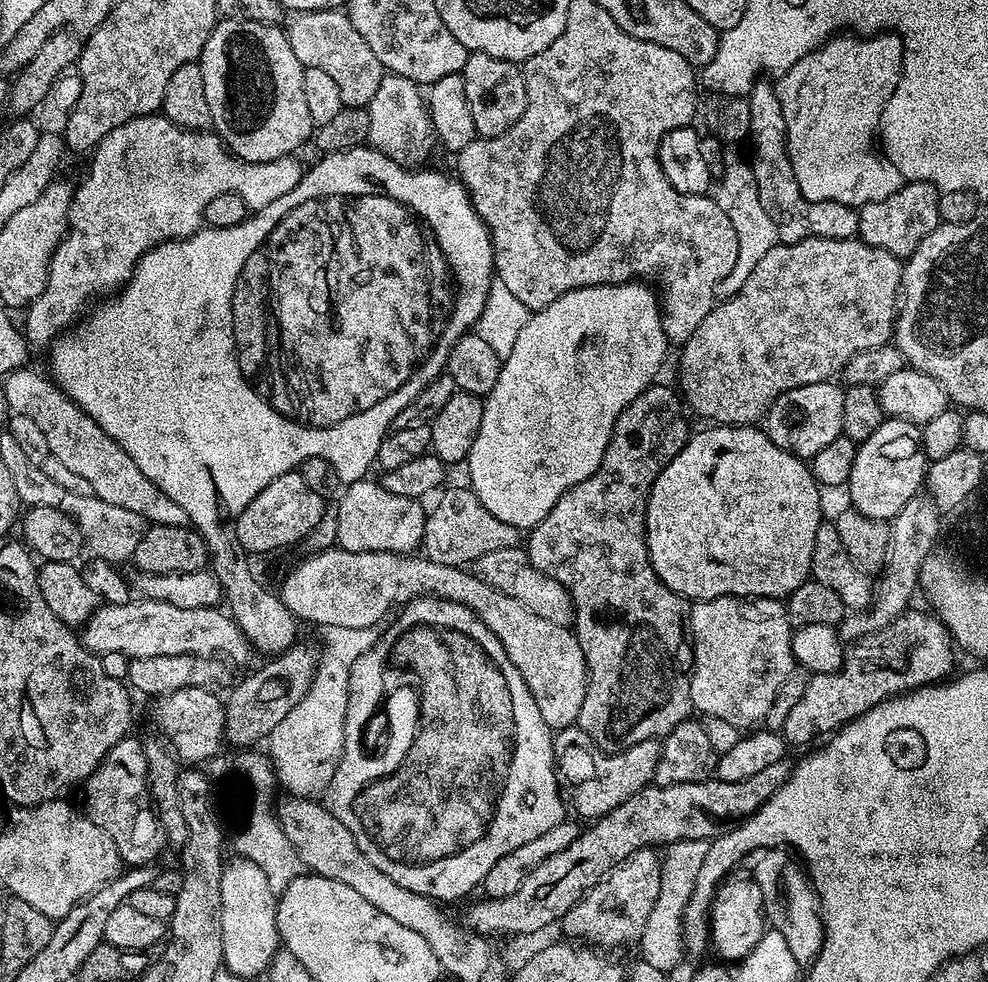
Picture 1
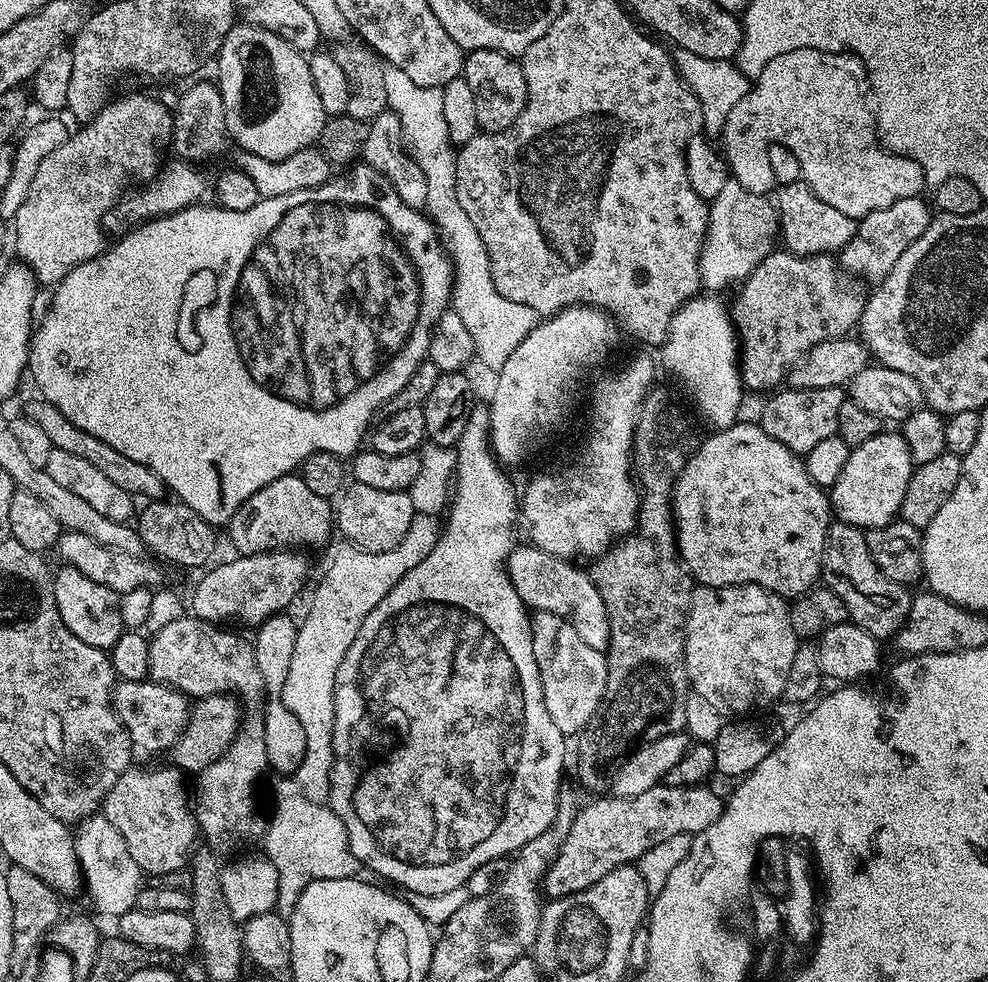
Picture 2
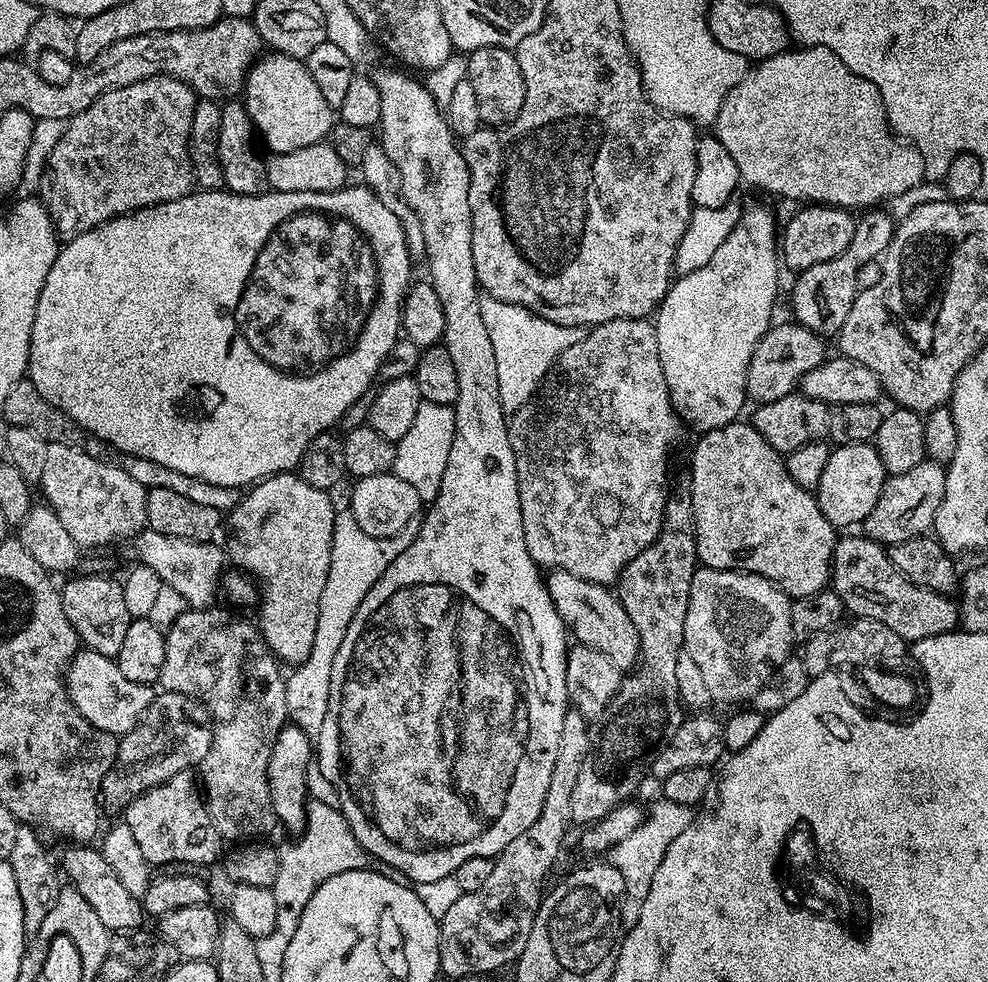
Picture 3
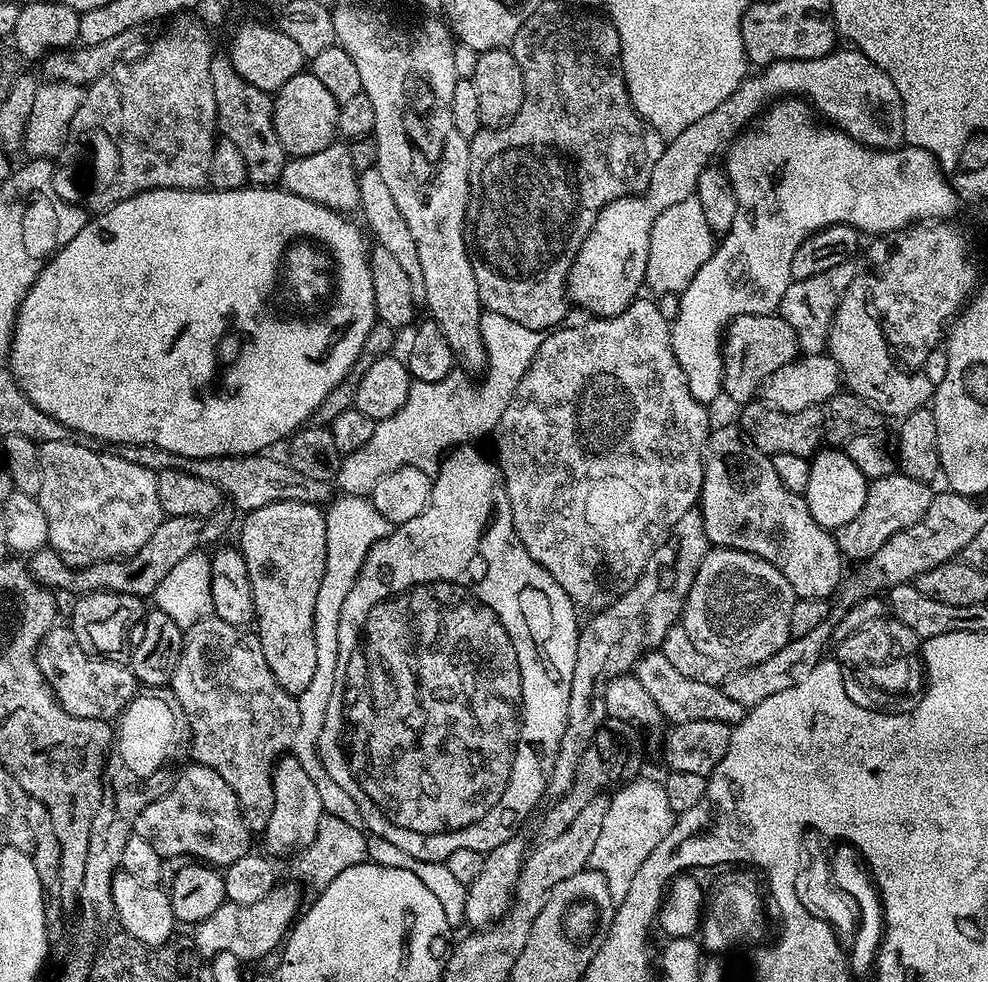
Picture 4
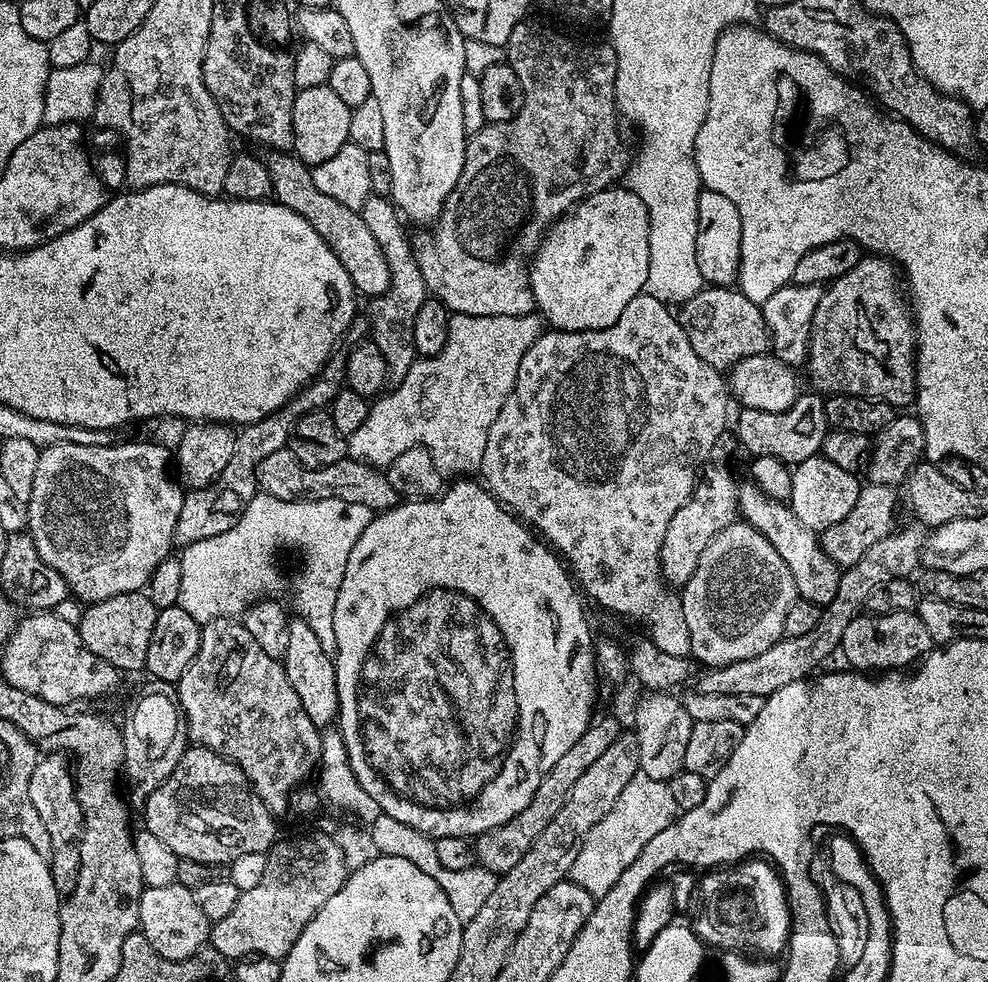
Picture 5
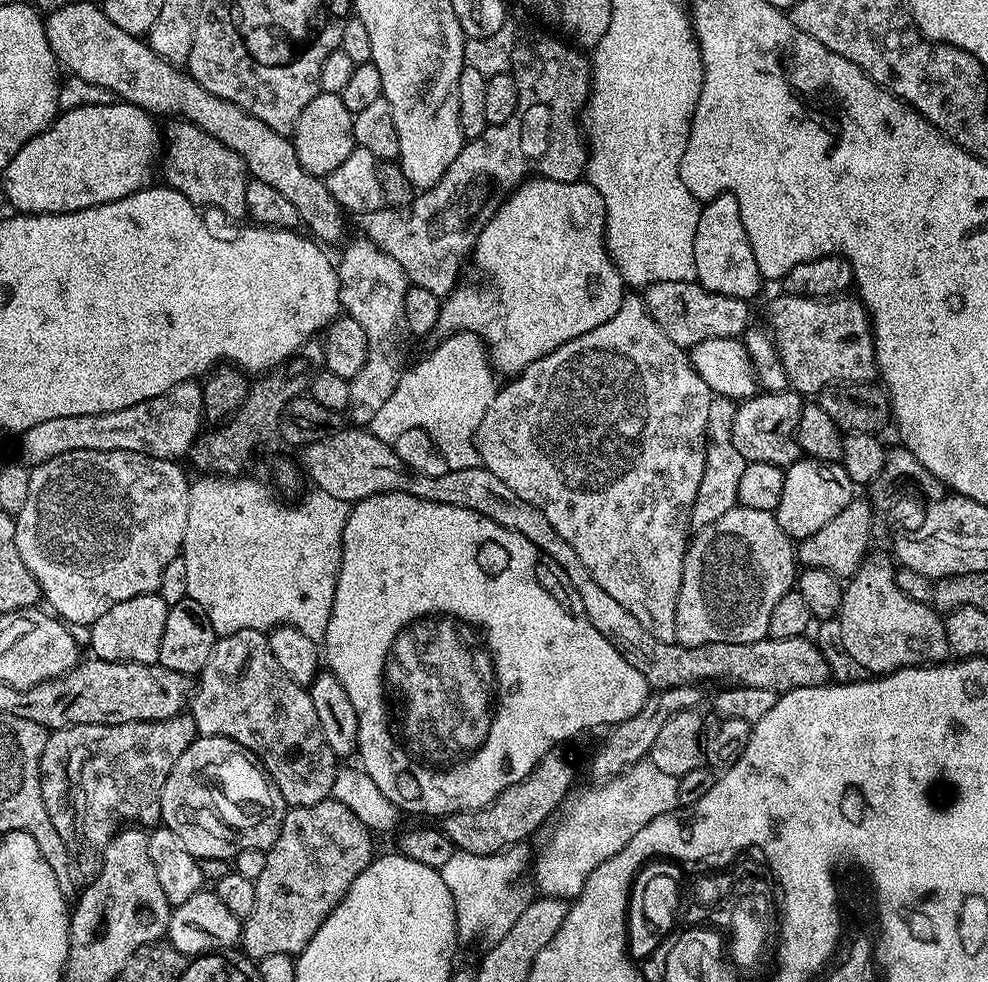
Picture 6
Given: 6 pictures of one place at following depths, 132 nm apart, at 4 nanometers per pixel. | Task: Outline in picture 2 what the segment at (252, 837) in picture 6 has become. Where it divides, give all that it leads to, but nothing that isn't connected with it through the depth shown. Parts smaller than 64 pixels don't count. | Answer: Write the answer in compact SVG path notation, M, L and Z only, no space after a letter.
M129 766L120 775L118 782L110 786L110 794L106 794L102 805L102 815L126 838L126 850L130 850L130 858L138 862L141 873L152 875L152 878L168 878L171 872L189 863L190 857L198 844L198 829L193 805L190 803L190 792L184 789L185 773L175 766L168 768L136 768Z

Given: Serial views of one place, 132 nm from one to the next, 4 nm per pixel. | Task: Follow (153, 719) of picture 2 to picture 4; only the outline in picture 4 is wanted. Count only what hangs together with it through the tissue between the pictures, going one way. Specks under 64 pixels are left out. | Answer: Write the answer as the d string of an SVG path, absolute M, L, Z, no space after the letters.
M52 627L36 651L38 670L42 670L42 678L48 683L48 689L67 712L78 718L111 721L119 717L138 691L138 681L131 667L127 663L119 664L116 661L119 659L89 652L82 642L78 642L71 627L60 627Z

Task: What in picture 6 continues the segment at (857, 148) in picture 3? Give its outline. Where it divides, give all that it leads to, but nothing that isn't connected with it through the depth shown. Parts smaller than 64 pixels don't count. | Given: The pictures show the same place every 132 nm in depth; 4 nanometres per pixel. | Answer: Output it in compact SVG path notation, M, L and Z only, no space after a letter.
M547 178L525 180L489 218L488 225L476 239L474 261L488 281L481 288L476 284L465 288L457 286L443 297L436 332L473 332L484 341L493 369L501 377L511 378L558 346L582 334L590 334L590 330L598 330L602 322L610 322L610 318L618 314L626 295L620 269L604 245L605 222L602 194L598 194L592 184Z

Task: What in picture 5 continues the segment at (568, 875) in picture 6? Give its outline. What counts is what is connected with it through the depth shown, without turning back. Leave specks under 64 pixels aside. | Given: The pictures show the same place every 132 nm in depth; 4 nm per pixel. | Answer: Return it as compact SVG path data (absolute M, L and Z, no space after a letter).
M637 772L630 782L626 782L626 790L618 794L618 802L614 802L614 806L610 806L604 817L584 836L578 858L574 858L572 863L570 879L593 898L606 895L610 886L614 886L614 882L622 876L622 870L626 870L626 866L642 854L646 842L650 842L654 834L662 834L662 830L666 830L677 815L678 809L674 806L668 781Z

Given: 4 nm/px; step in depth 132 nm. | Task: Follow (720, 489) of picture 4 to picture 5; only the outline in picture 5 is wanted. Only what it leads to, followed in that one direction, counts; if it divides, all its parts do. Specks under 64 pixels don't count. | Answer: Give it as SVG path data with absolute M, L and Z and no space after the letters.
M741 483L738 491L740 493L738 512L743 523L754 526L768 539L770 546L774 546L774 550L778 550L778 554L782 554L786 566L790 566L797 597L821 606L828 604L830 598L834 598L834 594L838 594L838 582L842 569L839 564L833 562L830 554L826 554L826 550L822 550L819 535L811 532L806 526L802 526L802 522L798 522L798 518L794 514L794 510L785 501L775 500L762 494L762 490L758 490L756 484Z

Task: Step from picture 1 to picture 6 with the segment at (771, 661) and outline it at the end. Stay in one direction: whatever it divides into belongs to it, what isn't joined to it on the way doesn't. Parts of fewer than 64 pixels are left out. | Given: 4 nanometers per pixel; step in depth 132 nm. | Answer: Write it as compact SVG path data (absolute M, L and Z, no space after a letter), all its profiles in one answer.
M732 508L718 522L699 529L684 553L682 586L676 607L676 643L693 648L710 642L749 644L768 636L770 613L779 600L793 591L798 580L798 561L791 536L778 526L775 515L766 510Z

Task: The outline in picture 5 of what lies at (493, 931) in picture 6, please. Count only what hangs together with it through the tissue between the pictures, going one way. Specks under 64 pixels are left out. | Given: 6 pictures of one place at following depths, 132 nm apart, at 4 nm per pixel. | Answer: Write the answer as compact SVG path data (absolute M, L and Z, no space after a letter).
M383 814L374 818L374 822L370 825L370 831L380 855L406 858L410 862L414 862L414 866L418 866L418 870L426 870L427 873L432 874L434 882L438 882L438 886L442 886L442 894L446 894L446 902L450 902L450 907L453 908L454 914L458 914L460 921L467 922L470 918L474 918L474 914L478 914L478 910L482 910L486 898L490 898L490 890L494 890L498 877L490 870L479 866L473 866L466 870L446 870L441 867L436 853L436 842L432 837Z

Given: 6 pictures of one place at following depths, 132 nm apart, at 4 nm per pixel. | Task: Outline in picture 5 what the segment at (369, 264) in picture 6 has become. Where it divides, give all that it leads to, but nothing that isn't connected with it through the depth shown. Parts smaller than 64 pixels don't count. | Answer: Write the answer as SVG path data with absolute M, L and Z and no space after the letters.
M373 194L370 198L366 198L359 214L361 218L368 221L370 234L378 238L378 247L386 257L386 266L390 266L390 286L382 295L371 301L370 338L378 346L378 350L382 350L382 358L386 358L389 377L398 382L418 358L414 346L414 318L422 302L429 295L429 291L424 284L422 270L418 270L416 253L412 250L409 237L407 235L404 237L399 222L392 220L398 216L398 209L391 199L388 196Z

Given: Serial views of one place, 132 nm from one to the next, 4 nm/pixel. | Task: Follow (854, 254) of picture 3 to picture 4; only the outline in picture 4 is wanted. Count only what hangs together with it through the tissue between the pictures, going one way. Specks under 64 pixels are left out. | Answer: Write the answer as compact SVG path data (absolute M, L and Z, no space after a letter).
M855 259L842 262L838 266L830 266L830 270L822 270L822 274L814 274L814 278L793 280L791 286L782 294L782 302L778 314L786 322L790 322L790 330L796 335L797 349L806 356L825 355L828 347L828 335L834 322L834 314L840 305L845 290L858 275Z

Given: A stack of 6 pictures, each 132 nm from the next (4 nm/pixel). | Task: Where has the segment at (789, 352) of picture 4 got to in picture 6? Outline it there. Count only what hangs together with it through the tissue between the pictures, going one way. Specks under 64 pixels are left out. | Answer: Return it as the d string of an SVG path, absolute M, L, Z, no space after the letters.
M658 282L643 289L642 299L648 312L658 322L662 334L670 338L679 348L690 350L698 342L706 342L708 338L743 337L750 326L748 320L749 301L730 298L726 294L718 294L706 290L698 282Z

